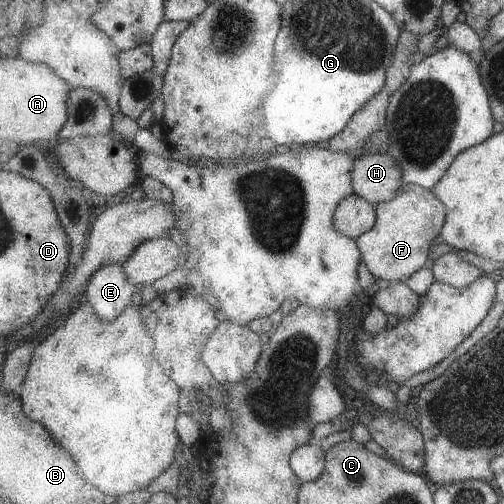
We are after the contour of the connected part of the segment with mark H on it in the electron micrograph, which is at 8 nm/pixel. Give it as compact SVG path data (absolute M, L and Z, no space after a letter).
M388 152L366 153L356 158L352 171L352 184L354 192L364 197L368 202L377 206L379 203L394 200L397 197L398 189L404 184L402 173L397 162Z

